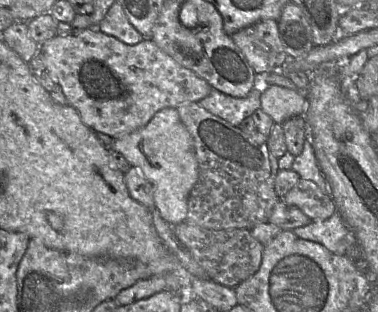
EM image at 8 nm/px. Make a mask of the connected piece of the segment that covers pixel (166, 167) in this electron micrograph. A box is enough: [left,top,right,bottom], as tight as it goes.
[110,108,199,226]

